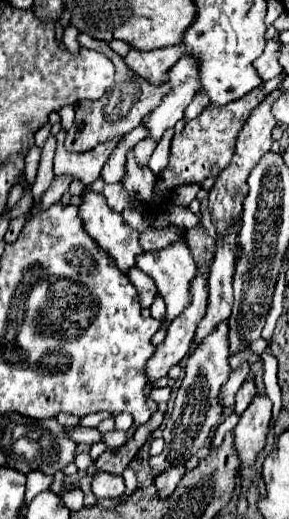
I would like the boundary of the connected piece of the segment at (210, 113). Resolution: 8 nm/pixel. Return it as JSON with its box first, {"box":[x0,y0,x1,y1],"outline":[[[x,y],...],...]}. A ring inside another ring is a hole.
{"box":[155,87,265,199],"outline":[[[257,87],[249,95],[227,103],[225,107],[207,107],[201,115],[185,123],[183,131],[173,137],[169,165],[159,173],[161,181],[157,181],[155,185],[155,199],[161,199],[161,195],[167,199],[169,191],[181,183],[201,183],[207,177],[217,177],[233,159],[237,135],[245,125],[245,119],[263,99],[265,93],[261,91],[261,87]]]}

